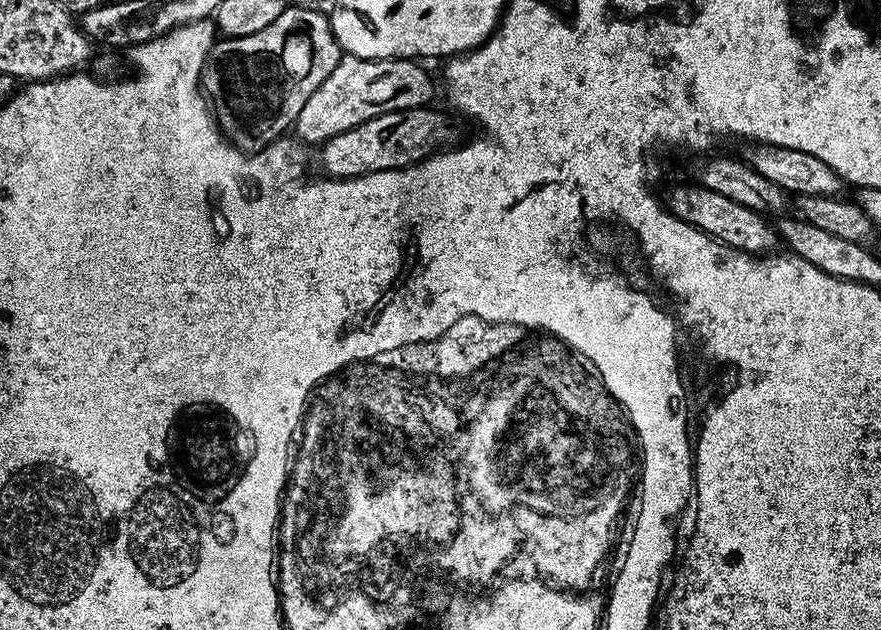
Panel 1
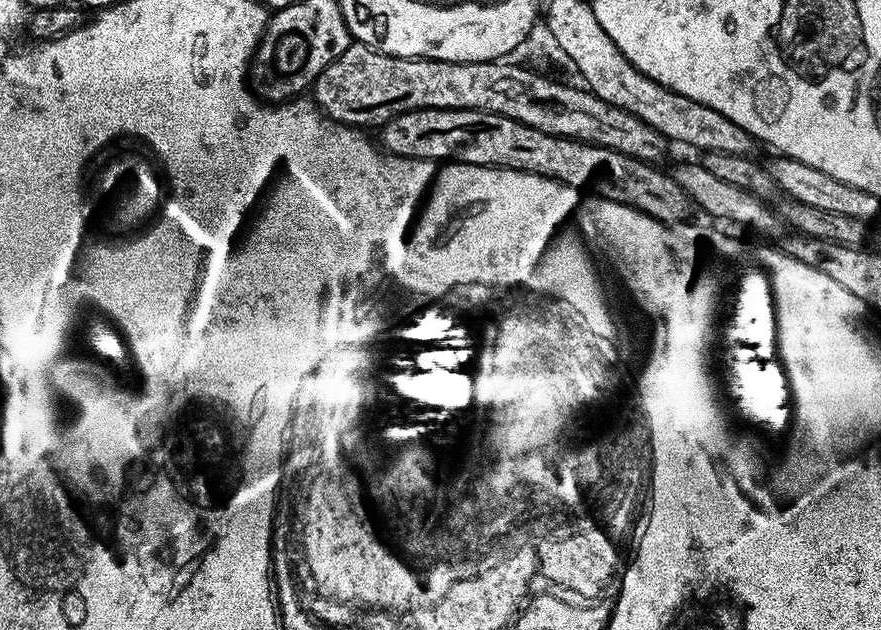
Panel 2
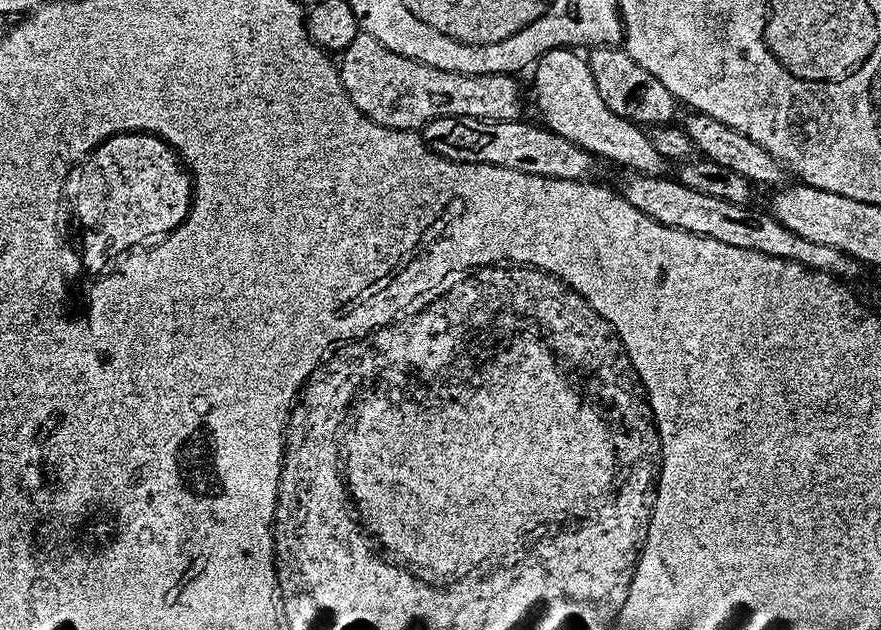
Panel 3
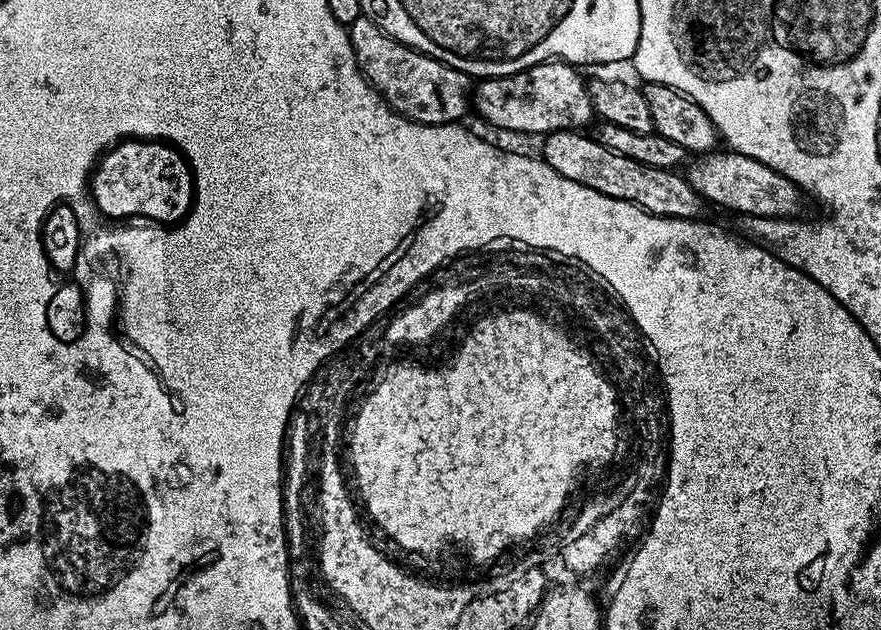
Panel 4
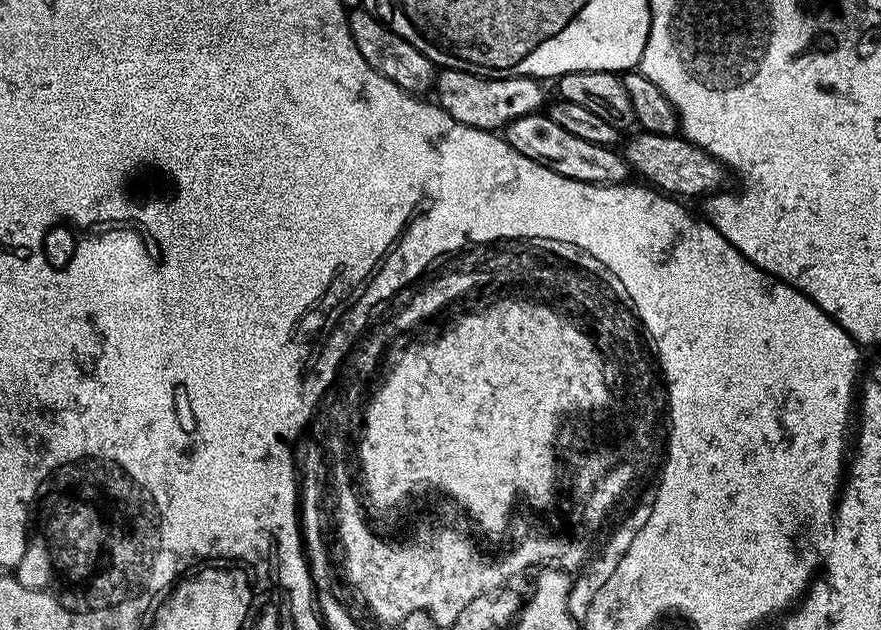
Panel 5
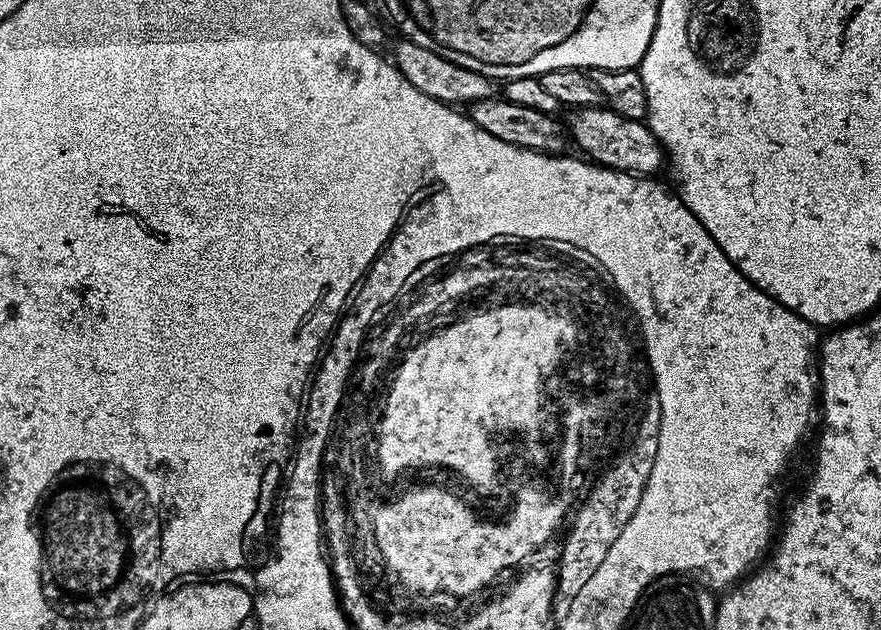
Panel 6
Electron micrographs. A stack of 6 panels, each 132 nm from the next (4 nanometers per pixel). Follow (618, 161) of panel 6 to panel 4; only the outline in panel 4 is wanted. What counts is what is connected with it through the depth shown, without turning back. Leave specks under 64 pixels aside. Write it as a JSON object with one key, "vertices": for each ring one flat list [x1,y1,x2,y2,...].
{"vertices":[[717,150,697,155,687,168,690,186,694,186,696,193,709,205,717,204,728,212,740,212,741,217,761,216,771,220,787,220,803,213,800,211,804,208,805,197,799,186,778,174,778,170,758,162,758,158,731,150]]}

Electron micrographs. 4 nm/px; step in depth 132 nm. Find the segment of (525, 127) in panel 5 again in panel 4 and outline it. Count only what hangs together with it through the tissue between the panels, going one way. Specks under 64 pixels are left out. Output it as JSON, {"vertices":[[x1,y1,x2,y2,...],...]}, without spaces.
{"vertices":[[569,130,549,132,543,137,542,159,554,170,558,170,562,178,570,178,570,182,590,186,590,190,598,190,598,194,636,204,655,216,695,220,701,215,699,212,706,208,706,202,679,171,642,166,642,162,634,162,634,158,614,154,614,150,606,150,606,146,599,144,591,135,583,136,584,134,580,130]]}

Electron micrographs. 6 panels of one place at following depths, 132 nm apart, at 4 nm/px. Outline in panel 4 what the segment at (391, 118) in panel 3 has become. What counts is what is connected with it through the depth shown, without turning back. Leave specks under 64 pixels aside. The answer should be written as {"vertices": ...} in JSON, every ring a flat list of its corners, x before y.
{"vertices":[[363,14,347,25,347,29,352,55,358,62,360,73,395,112,417,124,451,124,459,121,467,108,469,111,470,80,464,73,388,36]]}

